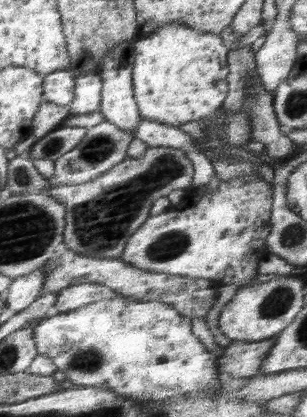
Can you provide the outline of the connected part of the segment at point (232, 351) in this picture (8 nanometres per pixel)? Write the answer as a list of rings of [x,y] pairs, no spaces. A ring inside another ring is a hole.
[[[276,337],[261,341],[232,341],[218,357],[218,371],[227,378],[250,378],[261,374],[269,352],[277,344]]]

